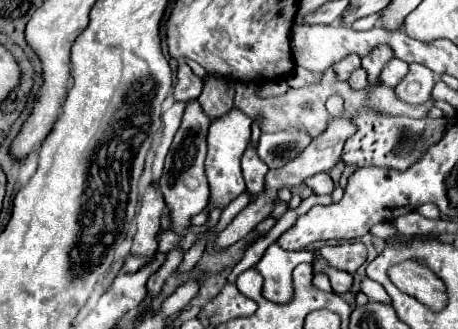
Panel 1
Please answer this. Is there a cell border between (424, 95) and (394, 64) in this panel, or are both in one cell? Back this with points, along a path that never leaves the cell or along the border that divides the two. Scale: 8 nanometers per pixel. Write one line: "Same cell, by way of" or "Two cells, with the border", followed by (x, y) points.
Two cells, with the border (394, 90), (395, 86), (399, 85), (399, 83), (405, 78), (405, 75), (407, 75), (407, 73), (409, 72), (409, 64)

